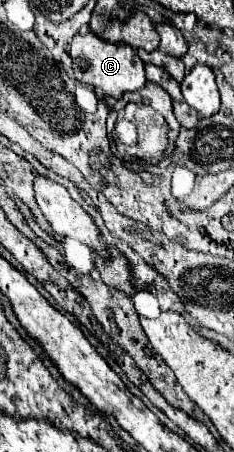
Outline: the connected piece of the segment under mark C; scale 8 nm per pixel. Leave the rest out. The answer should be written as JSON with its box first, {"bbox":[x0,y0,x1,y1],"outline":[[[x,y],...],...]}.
{"bbox":[69,33,147,99],"outline":[[[93,33],[75,35],[73,41],[71,41],[69,55],[73,59],[73,71],[75,71],[77,81],[103,89],[103,93],[107,97],[119,99],[125,91],[137,91],[137,89],[145,87],[145,83],[147,83],[145,63],[125,43],[117,43],[117,45],[115,43],[105,43],[99,37],[95,37]]]}

